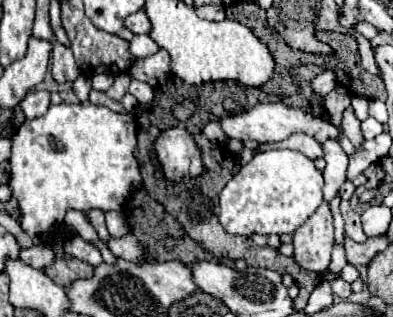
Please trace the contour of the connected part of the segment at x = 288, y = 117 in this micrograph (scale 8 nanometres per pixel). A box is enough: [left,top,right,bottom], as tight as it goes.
[220,102,338,142]

